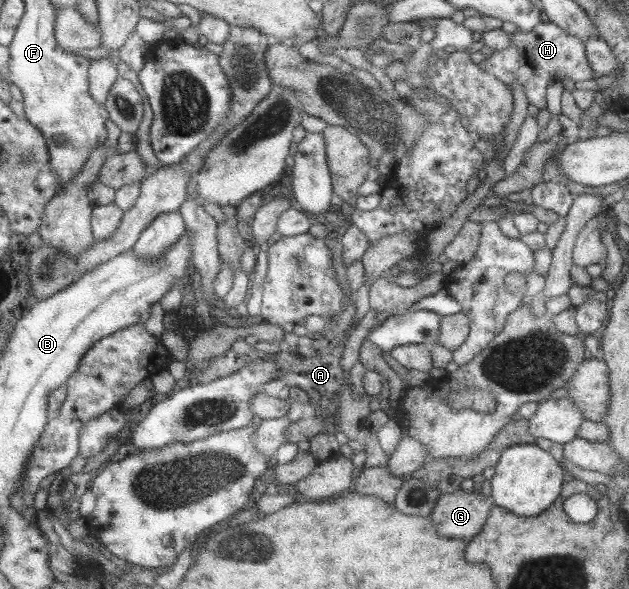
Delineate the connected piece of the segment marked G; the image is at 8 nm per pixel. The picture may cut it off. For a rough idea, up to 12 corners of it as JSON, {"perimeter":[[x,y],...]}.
{"perimeter":[[483,493],[440,494],[429,519],[441,538],[468,543],[494,506]]}

